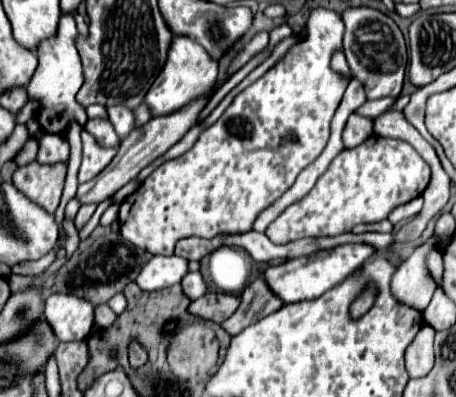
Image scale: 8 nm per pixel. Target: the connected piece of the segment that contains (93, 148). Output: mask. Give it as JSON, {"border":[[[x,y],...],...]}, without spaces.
{"border":[[[81,132],[81,140],[83,140],[83,162],[79,168],[79,182],[89,182],[89,170],[103,170],[103,162],[109,162],[119,146],[115,148],[101,148],[97,144],[97,140],[93,140],[93,136],[89,132]]]}

